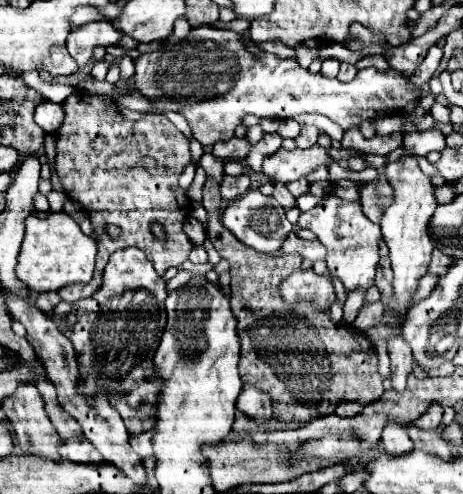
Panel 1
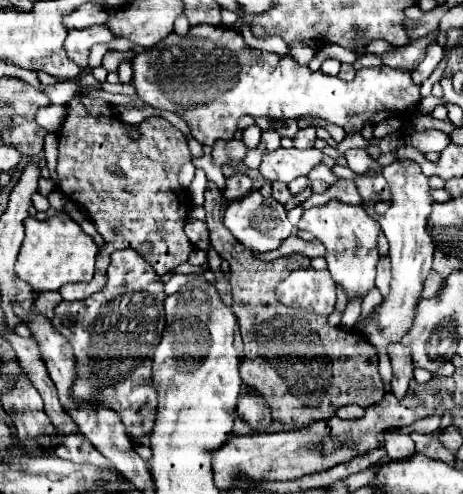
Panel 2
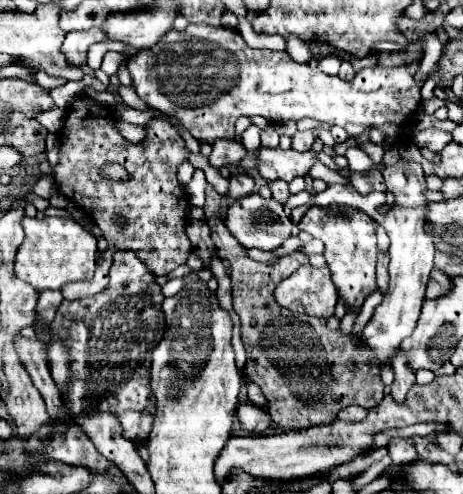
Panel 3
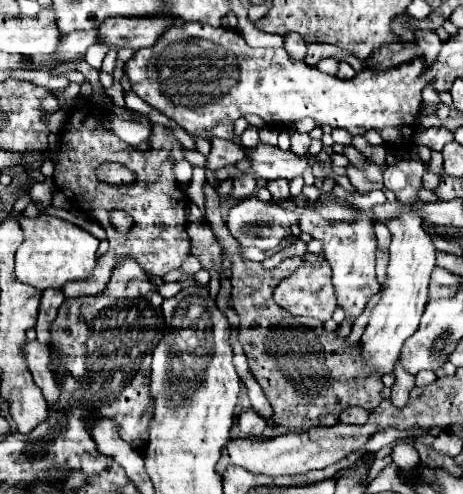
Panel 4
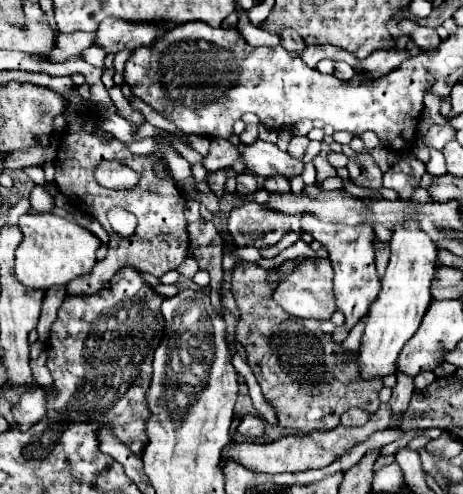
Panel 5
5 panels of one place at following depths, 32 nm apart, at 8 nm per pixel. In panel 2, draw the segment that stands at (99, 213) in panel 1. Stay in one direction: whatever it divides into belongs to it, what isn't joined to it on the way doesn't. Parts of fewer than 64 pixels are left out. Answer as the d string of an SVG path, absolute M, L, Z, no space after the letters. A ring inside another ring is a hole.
M84 94L74 96L66 110L68 116L58 134L60 158L56 166L56 180L58 184L62 184L60 192L64 192L72 202L80 202L90 208L90 212L94 212L94 216L90 218L98 234L102 234L102 238L106 240L106 246L98 252L94 278L90 282L66 284L64 288L60 288L62 298L72 302L100 292L106 286L106 268L114 250L138 250L144 260L152 264L158 276L164 276L186 262L192 252L192 244L184 234L190 198L178 184L178 170L184 162L190 160L190 150L184 134L176 130L166 118L152 116L140 126L142 136L138 140L132 140L126 136L124 122L112 114L110 106L104 100L84 100ZM126 150L142 150L142 166L138 154ZM108 164L118 164L124 170L124 176L108 176ZM140 206L142 216L136 216L136 210L140 210Z

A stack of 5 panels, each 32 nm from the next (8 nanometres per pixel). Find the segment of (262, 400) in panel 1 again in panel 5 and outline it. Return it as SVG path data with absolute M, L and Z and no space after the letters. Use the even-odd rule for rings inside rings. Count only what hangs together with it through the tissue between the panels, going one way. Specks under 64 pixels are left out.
M244 416L238 426L238 432L248 438L262 438L264 436L264 420L260 420L256 416Z

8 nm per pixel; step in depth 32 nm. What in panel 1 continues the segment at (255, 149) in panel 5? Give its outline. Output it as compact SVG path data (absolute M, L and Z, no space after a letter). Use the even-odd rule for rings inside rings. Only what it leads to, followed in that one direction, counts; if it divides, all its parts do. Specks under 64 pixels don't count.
M316 144L306 150L280 148L272 156L264 158L262 174L270 180L278 180L286 184L302 176L308 176L312 170L316 170L322 164L328 164L328 158L330 156L326 154L326 148L320 148Z

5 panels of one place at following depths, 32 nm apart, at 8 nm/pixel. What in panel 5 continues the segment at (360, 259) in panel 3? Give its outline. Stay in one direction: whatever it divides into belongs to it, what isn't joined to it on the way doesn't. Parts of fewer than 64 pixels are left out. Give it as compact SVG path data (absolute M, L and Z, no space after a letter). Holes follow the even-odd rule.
M312 214L302 216L302 228L312 234L316 242L320 242L328 254L332 268L336 272L334 276L334 296L336 296L336 308L344 314L346 318L346 328L352 330L368 312L370 304L376 300L380 292L380 280L374 268L374 230L370 224L358 224L358 226L348 226L348 224L328 224L320 222Z

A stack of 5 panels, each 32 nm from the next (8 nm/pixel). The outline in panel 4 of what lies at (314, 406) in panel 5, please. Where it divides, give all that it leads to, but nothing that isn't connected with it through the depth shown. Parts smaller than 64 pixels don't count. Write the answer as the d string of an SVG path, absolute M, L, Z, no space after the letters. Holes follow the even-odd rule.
M206 182L204 184L204 196L208 198L206 202L206 212L208 212L208 222L214 228L214 234L224 250L224 256L228 256L232 260L232 300L234 300L234 310L240 316L240 344L248 356L248 364L252 368L254 378L258 380L258 384L264 390L264 396L268 398L268 402L274 408L274 424L296 430L296 432L306 432L308 428L316 428L316 426L332 426L338 422L338 416L348 408L348 406L362 406L364 410L372 412L378 404L380 404L380 390L384 388L380 376L376 374L366 374L366 370L360 372L360 348L358 346L348 346L348 342L344 338L338 338L336 332L328 332L324 328L284 328L282 324L286 320L290 320L290 314L286 310L282 310L274 300L272 300L272 290L276 288L276 284L270 282L270 274L264 272L260 262L250 262L244 260L240 256L240 244L232 238L232 234L228 232L222 216L214 216L220 210L220 196L216 194L216 190Z

